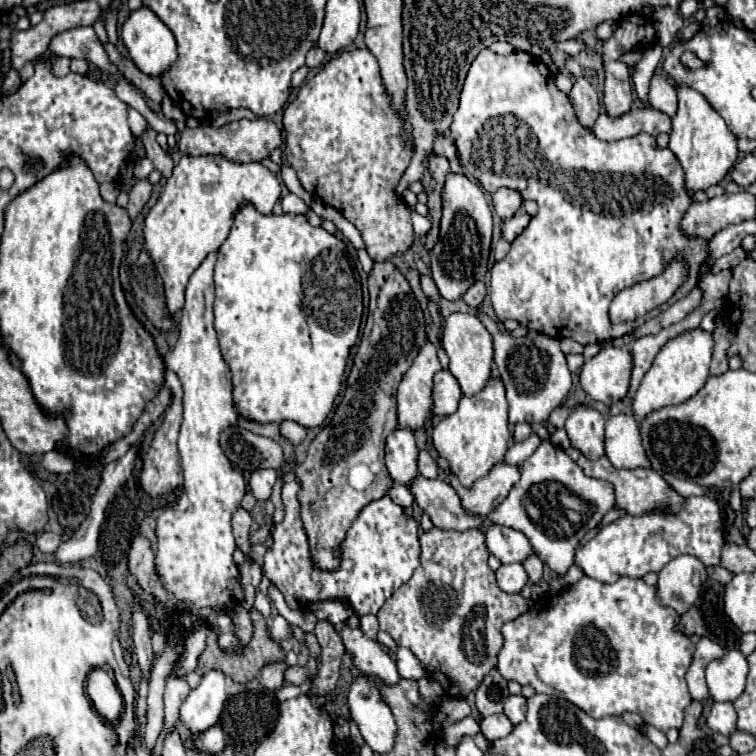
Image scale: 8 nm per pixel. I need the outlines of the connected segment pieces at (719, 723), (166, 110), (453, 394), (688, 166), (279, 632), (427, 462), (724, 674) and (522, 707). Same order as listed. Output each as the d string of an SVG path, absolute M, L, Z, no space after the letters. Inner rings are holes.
M714 703L708 717L706 725L712 731L718 731L722 735L730 735L736 729L736 711L732 703Z
M167 94L162 100L161 108L164 116L175 122L185 122L187 119L186 114L182 113L181 108L178 109L178 107L172 103L172 99L170 99Z
M442 369L434 375L432 387L432 415L452 415L462 397L460 385L448 369Z
M676 85L678 95L678 111L672 117L672 133L670 133L670 151L678 157L680 165L686 173L686 189L698 191L708 189L724 179L728 169L738 159L736 137L732 135L726 121L720 113L706 101L700 91L690 89L688 85Z
M276 615L276 617L272 619L272 625L268 627L268 633L270 633L270 637L276 639L276 641L286 639L286 637L292 637L290 627L288 627L288 621L286 621L282 615Z
M422 449L420 455L418 455L418 473L428 477L428 479L438 477L438 465L436 465L436 461L430 457L430 453L426 449Z
M732 649L720 659L708 663L706 683L710 697L714 701L734 701L744 693L746 673L748 673L748 663L738 649Z
M510 695L504 703L504 713L514 725L522 723L526 717L526 699L522 695Z

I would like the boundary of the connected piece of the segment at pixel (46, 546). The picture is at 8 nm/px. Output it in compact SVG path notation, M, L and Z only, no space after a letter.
M42 531L42 533L38 533L38 537L36 537L36 547L38 547L42 553L52 553L52 551L56 551L58 545L60 545L60 535L58 535L58 533Z

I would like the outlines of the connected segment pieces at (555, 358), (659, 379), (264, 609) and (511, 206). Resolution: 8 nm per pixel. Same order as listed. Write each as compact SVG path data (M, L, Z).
M478 309L476 315L494 337L494 361L506 385L506 397L510 407L508 421L512 425L518 421L526 421L526 423L546 421L548 415L564 401L572 385L572 373L566 365L564 353L560 351L560 341L548 335L538 335L536 341L530 337L514 339L506 329L500 329L482 309Z
M696 327L696 329L688 329L682 331L680 335L672 337L656 355L650 371L644 375L640 389L634 397L632 409L634 415L638 419L644 419L648 413L666 407L666 405L678 405L688 401L692 395L696 395L706 379L708 379L708 367L710 367L710 357L712 357L712 349L714 349L714 339L712 333Z
M256 591L256 599L254 599L254 607L264 615L264 617L270 617L270 599L262 593L262 591Z
M498 189L494 195L492 195L492 203L494 203L494 209L496 213L502 217L502 219L510 219L522 205L522 197L518 191L514 189Z

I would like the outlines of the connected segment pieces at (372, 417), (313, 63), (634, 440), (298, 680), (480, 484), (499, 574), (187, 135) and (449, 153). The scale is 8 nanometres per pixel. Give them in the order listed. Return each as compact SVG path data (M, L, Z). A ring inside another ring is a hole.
M392 261L374 263L374 269L368 277L368 291L370 291L370 313L368 313L368 321L366 321L360 345L358 345L358 353L354 357L352 371L350 371L348 381L346 381L344 399L338 405L338 411L334 411L332 421L310 443L308 457L304 459L304 463L296 463L294 445L280 435L278 423L262 425L262 423L240 417L240 427L278 441L284 449L284 461L296 465L294 475L302 487L298 493L300 517L302 517L308 541L310 541L310 559L312 559L314 567L318 567L322 571L334 571L340 565L340 545L344 541L348 527L354 523L358 513L370 501L384 497L388 493L388 489L392 487L392 479L390 479L388 469L384 465L384 443L386 443L386 437L398 427L398 423L396 423L396 387L402 381L408 367L412 365L420 347L426 343L426 325L424 325L422 309L420 309L420 305L410 289L406 277L394 267ZM354 467L366 469L366 473L370 473L370 479L364 483L360 483L360 481L356 483L356 477L352 477Z
M316 45L316 47L312 47L312 49L308 51L308 55L306 55L306 65L308 65L310 69L314 69L314 67L318 67L318 65L322 63L324 57L326 57L326 53Z
M632 413L612 415L606 421L606 457L614 467L650 467L648 457L644 455L638 423L634 421Z
M316 661L314 663L306 663L304 667L302 665L294 665L294 667L286 667L284 671L284 677L288 683L292 685L302 685L306 681L306 673L314 673L316 671Z
M496 465L492 471L484 477L478 479L472 487L460 487L457 477L450 472L445 472L449 484L456 489L456 493L462 497L462 507L468 515L480 515L488 517L492 513L492 507L500 505L500 499L508 495L516 479L520 479L520 467L512 465Z
M508 563L500 565L500 569L496 571L496 581L498 587L506 593L520 593L522 587L528 583L528 575L520 563Z
M240 119L224 127L212 127L208 121L202 121L200 127L196 129L186 127L180 133L178 149L184 155L224 155L232 161L248 163L248 161L262 161L280 145L282 145L282 129L272 119L254 119L254 121Z
M436 133L434 151L438 155L444 155L446 159L454 159L456 157L456 145L454 145L454 141L450 137L446 137L444 133Z

